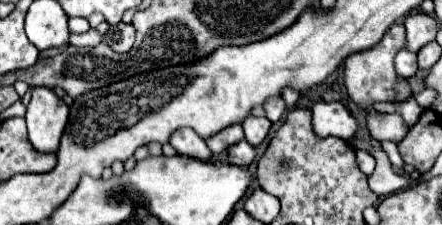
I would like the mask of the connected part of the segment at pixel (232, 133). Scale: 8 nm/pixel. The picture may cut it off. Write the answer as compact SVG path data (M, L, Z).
M231 124L229 128L217 132L215 136L209 136L205 142L207 142L207 146L209 146L209 150L211 150L213 154L221 154L221 152L227 150L229 146L237 144L237 140L241 140L241 138L243 138L243 128L241 128L241 124Z

